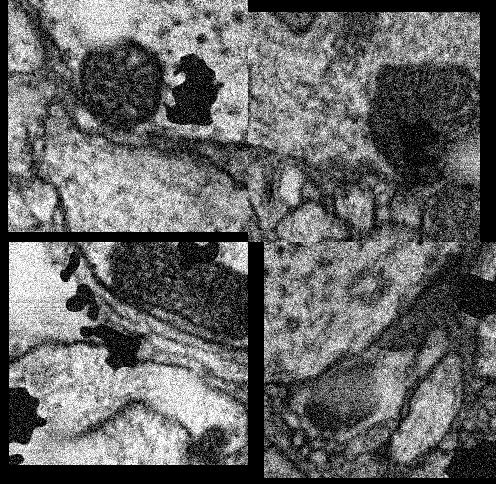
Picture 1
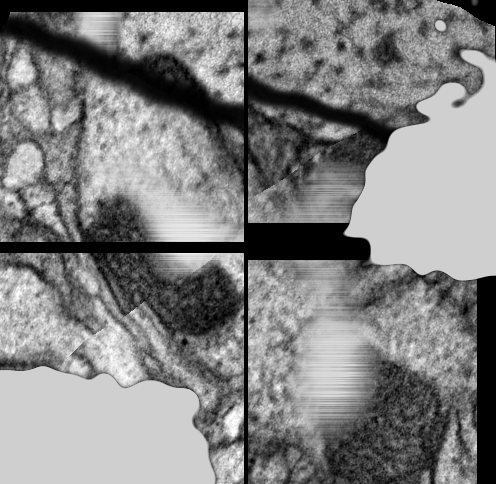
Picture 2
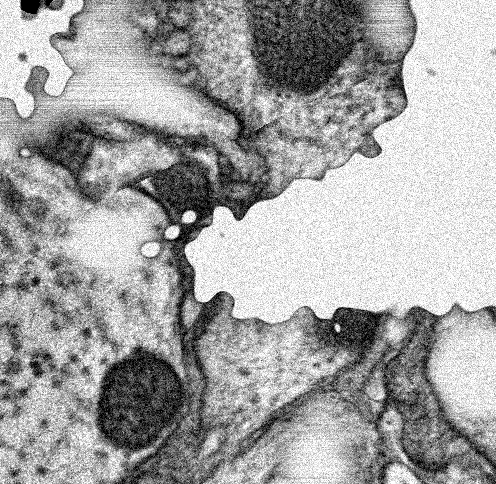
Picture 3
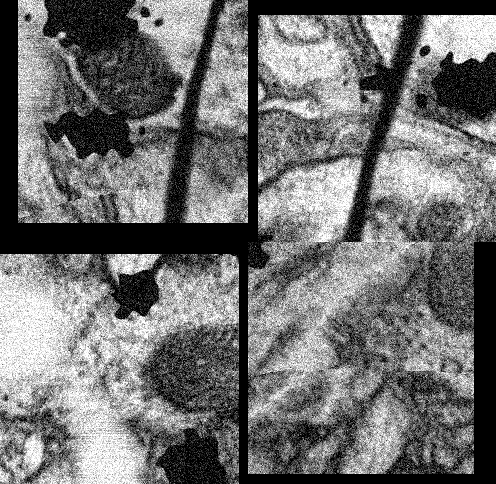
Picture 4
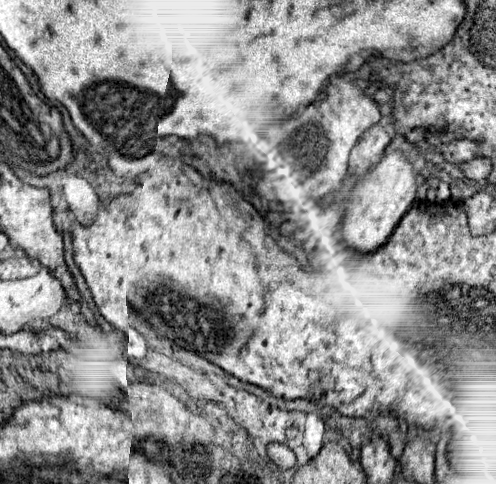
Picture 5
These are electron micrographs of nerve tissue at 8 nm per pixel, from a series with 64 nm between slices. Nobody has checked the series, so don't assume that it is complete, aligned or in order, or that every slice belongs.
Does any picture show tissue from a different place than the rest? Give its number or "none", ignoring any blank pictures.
none

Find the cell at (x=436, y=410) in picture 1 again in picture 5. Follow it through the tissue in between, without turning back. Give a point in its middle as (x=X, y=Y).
(x=381, y=198)

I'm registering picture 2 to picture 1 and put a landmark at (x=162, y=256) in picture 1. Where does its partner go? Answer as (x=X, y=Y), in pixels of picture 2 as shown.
(x=141, y=231)

